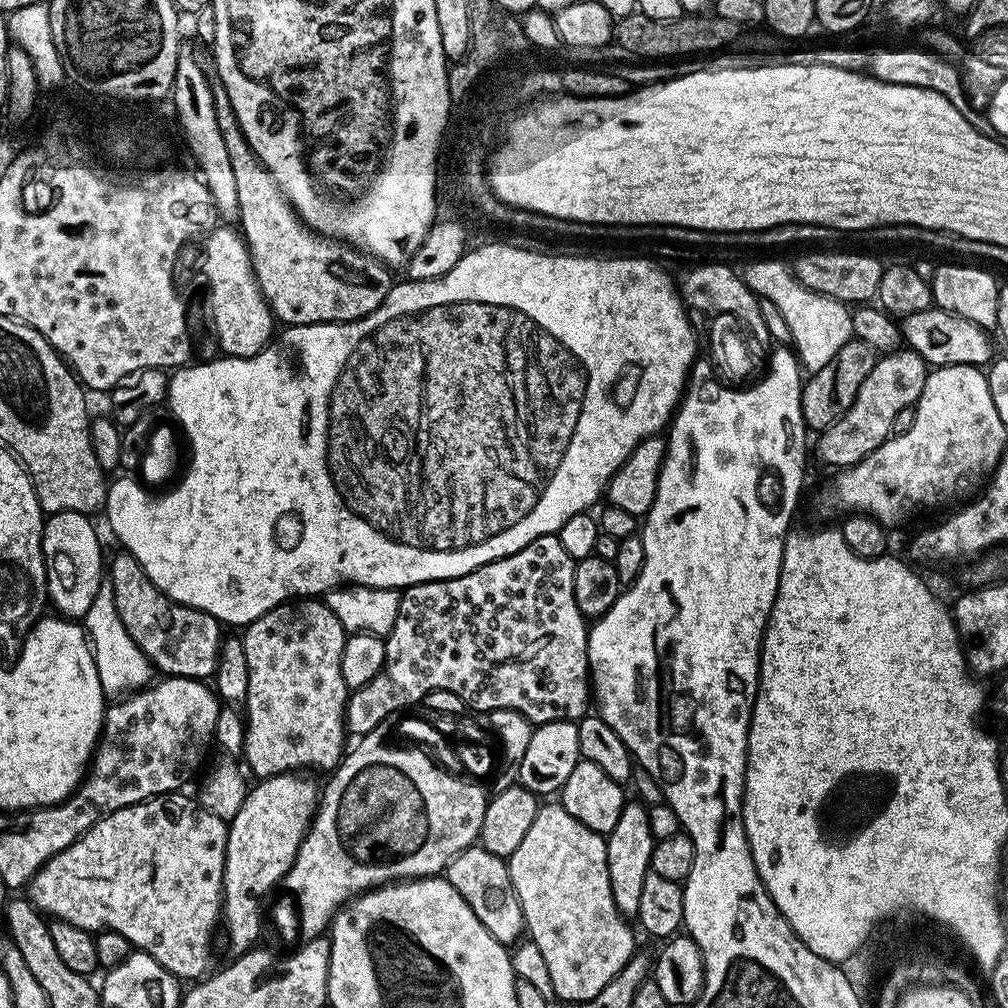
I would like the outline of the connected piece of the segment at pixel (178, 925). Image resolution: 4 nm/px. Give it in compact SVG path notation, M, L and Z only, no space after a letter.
M180 795L154 796L150 800L144 800L134 806L126 806L122 810L114 810L110 815L102 817L93 828L86 830L86 834L82 834L71 846L62 850L62 854L56 854L50 862L46 862L46 866L37 870L27 885L26 896L37 910L52 920L70 922L70 926L78 926L93 934L105 930L122 934L122 938L129 940L133 949L153 956L171 976L184 982L192 982L209 971L208 963L212 960L212 944L208 941L208 936L215 934L216 923L219 925L222 920L224 859L228 841L228 824L222 818L215 817L214 814L201 807L192 796L190 798Z

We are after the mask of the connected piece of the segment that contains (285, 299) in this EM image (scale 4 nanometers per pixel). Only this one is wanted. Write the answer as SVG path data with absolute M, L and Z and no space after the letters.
M220 83L212 84L212 96L214 98L214 110L218 118L218 130L222 130L222 138L226 142L226 154L230 154L230 166L234 166L234 183L238 186L238 213L239 231L242 233L244 243L248 246L248 253L252 258L252 272L256 275L256 287L260 293L264 295L264 301L268 304L268 308L277 321L281 320L281 325L291 326L294 324L349 324L352 320L361 320L364 316L369 316L374 310L378 310L378 306L382 306L382 302L386 298L386 294L390 294L394 277L391 276L389 269L381 264L375 256L369 256L367 252L352 247L351 243L341 242L331 235L313 232L303 220L297 216L292 208L292 204L287 197L282 194L282 190L274 182L274 178L264 169L264 164L256 157L254 150L246 142L246 138L242 134L242 130L238 124L238 118L232 107L230 106L230 98L226 94L226 90Z

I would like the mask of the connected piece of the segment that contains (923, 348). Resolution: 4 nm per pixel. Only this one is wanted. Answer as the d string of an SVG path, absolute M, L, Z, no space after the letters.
M935 306L918 310L918 314L910 314L902 320L903 343L917 352L928 366L987 365L994 356L992 340L988 335L980 325Z

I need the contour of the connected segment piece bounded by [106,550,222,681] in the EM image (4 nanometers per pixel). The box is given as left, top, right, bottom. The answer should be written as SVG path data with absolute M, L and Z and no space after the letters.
M123 550L117 551L117 556L113 558L106 568L106 576L114 590L114 606L118 610L118 618L122 618L122 626L134 638L136 645L146 654L146 658L151 662L153 669L164 676L184 676L187 680L207 681L215 677L218 658L220 657L220 645L222 643L222 625L210 614L200 612L197 608L192 608L189 604L179 604L174 602L142 570L138 558L134 558L131 552Z

